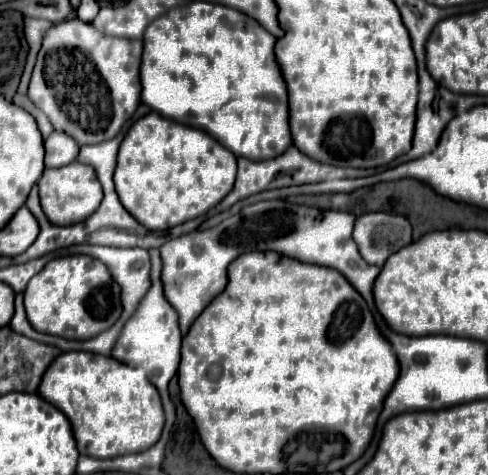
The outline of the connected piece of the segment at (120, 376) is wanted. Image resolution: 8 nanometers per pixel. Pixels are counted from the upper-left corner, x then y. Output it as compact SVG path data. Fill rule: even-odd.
M92 352L60 354L42 376L38 396L66 414L78 452L94 458L114 458L144 452L162 434L164 410L158 390L144 372L134 370L110 356Z

